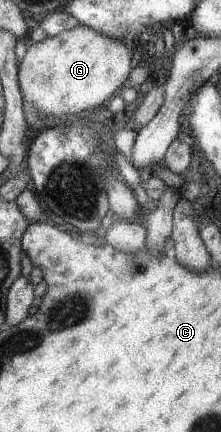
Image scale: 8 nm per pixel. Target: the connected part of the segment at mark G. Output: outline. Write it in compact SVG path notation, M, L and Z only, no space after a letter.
M85 25L75 26L57 36L48 36L40 42L29 42L29 47L22 61L18 64L18 81L23 95L23 102L33 104L42 116L75 117L86 110L92 111L106 105L123 88L133 64L133 49L121 40L115 40L105 34L99 34Z

